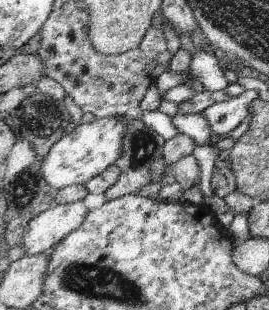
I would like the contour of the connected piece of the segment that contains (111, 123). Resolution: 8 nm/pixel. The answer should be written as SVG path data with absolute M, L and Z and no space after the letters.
M115 116L95 119L87 124L80 123L71 128L63 138L60 138L44 156L40 171L45 182L54 190L69 185L83 185L90 178L101 174L109 165L118 159L122 147L126 116Z

